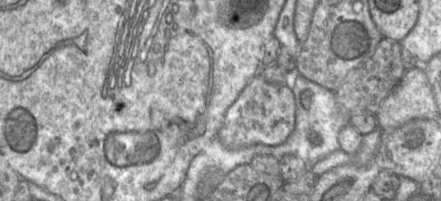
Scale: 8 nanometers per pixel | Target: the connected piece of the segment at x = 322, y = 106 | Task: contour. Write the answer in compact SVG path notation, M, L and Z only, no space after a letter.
M297 75L295 81L293 78L293 88L291 90L296 102L294 130L284 143L271 146L270 148L267 148L267 151L257 151L252 154L254 154L254 157L257 155L271 155L278 160L280 160L285 155L291 154L301 158L307 163L307 165L313 165L316 162L324 159L332 152L340 149L338 135L340 130L349 124L351 116L342 106L337 103L334 91L326 89L317 83L304 78L301 75Z

